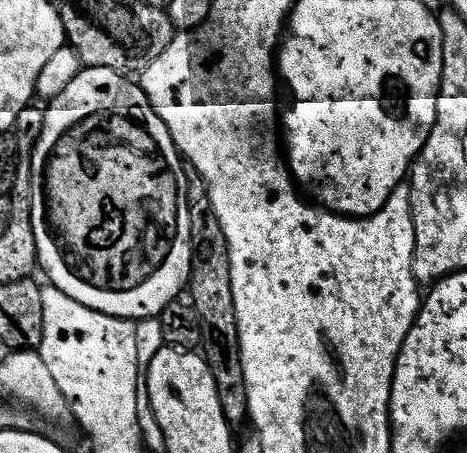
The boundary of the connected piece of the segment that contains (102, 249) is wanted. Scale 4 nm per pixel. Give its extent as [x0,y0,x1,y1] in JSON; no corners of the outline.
[31,66,191,320]

